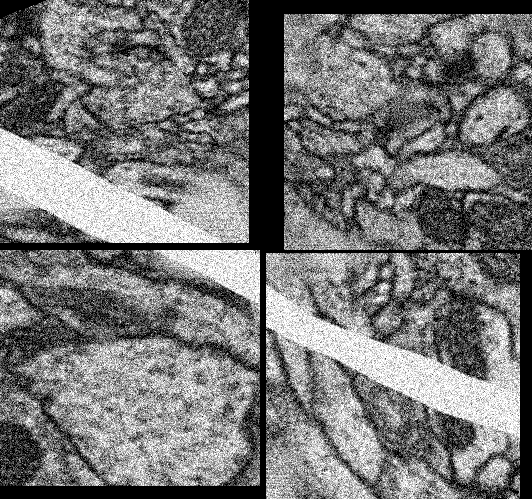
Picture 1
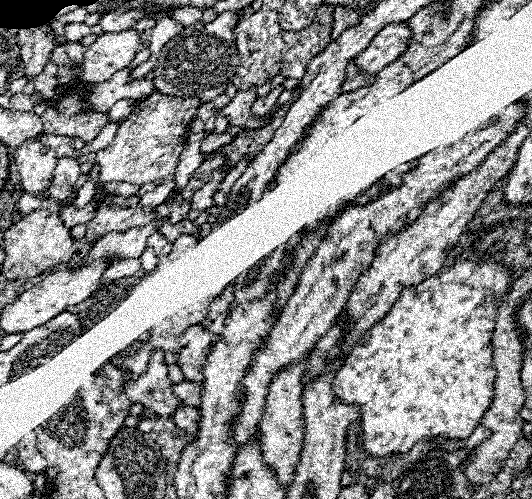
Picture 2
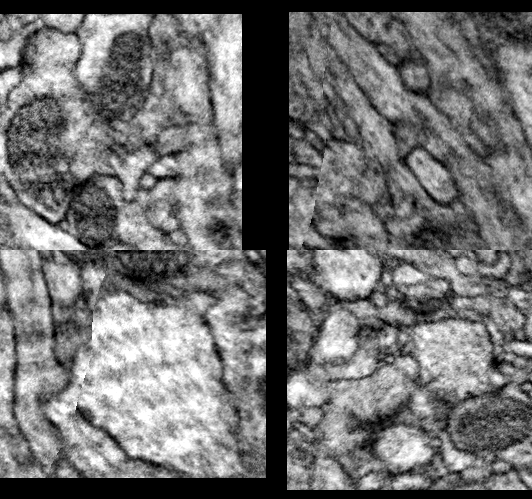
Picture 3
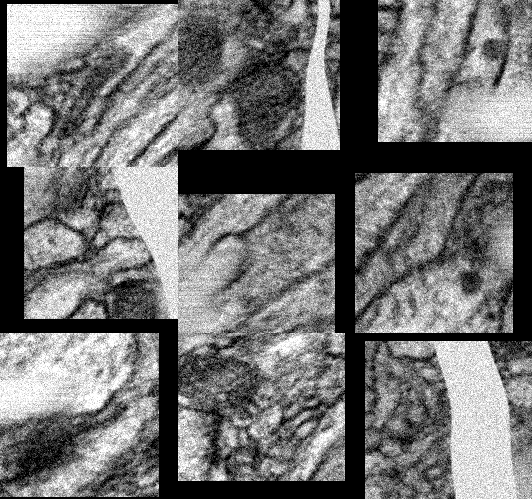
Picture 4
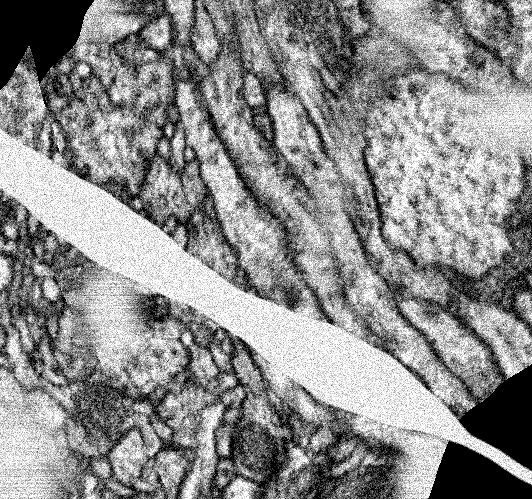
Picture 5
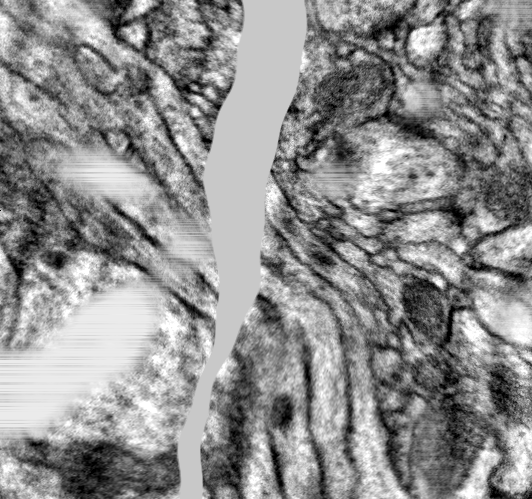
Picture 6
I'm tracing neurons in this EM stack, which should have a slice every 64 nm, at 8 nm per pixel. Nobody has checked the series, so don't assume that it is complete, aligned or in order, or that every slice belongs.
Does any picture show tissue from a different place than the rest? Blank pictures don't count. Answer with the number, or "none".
none

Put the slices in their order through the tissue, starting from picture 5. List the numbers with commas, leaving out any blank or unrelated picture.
5, 6, 4, 2, 3, 1

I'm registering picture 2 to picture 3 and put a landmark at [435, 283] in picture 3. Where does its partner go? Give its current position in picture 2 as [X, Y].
[127, 224]

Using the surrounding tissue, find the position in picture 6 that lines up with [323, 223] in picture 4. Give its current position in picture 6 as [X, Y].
[12, 37]

